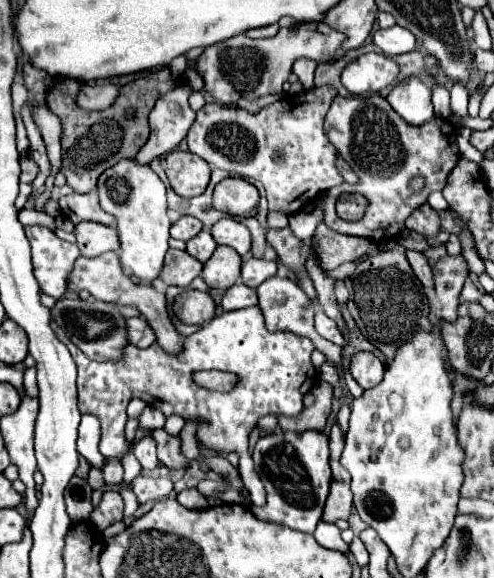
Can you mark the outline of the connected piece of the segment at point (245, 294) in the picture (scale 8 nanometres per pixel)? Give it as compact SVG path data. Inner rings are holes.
M242 282L234 284L232 288L228 288L226 294L222 296L222 308L224 310L240 310L240 308L256 306L256 304L258 304L256 290L246 288Z

